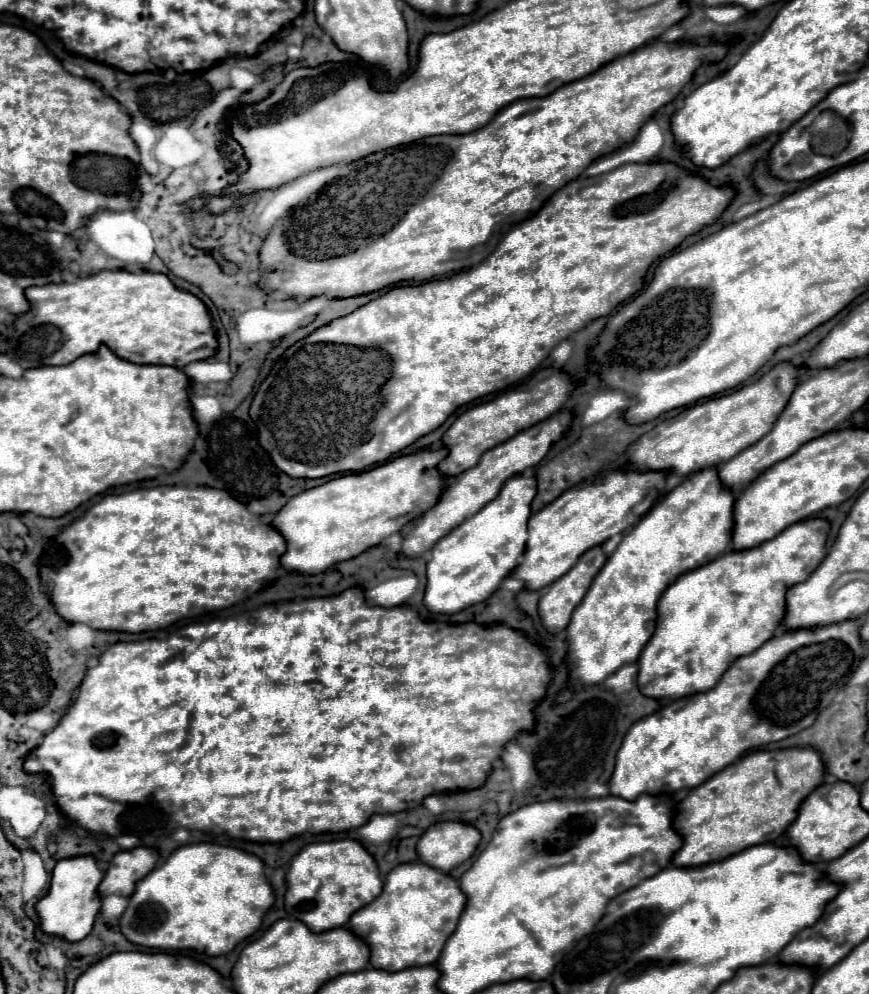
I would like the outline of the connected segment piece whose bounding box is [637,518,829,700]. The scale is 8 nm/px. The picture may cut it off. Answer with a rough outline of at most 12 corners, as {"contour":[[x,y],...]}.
{"contour":[[829,524],[687,572],[657,602],[643,696],[713,688],[779,628]]}

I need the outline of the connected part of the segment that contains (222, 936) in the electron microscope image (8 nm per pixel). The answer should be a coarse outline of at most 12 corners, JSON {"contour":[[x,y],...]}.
{"contour":[[231,846],[177,848],[119,926],[145,948],[223,956],[273,890]]}

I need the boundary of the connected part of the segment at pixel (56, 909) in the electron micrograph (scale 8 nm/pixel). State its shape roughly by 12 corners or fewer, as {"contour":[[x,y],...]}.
{"contour":[[93,856],[59,860],[43,900],[41,930],[83,940],[101,908]]}

